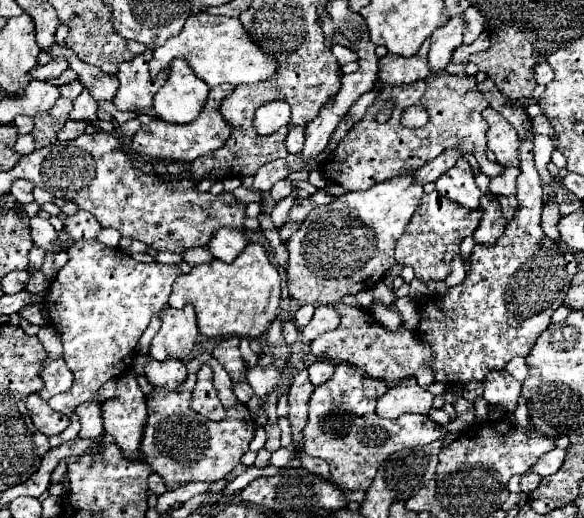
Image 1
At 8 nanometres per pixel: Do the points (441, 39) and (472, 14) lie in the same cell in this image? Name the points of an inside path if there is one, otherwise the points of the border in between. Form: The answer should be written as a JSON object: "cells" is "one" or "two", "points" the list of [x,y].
{"cells":"two","points":[[463,13],[463,17],[465,17],[466,21],[466,29],[463,35],[463,43]]}

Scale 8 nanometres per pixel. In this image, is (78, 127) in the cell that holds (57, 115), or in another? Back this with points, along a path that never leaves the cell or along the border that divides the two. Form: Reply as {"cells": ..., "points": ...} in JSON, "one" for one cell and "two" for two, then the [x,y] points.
{"cells":"two","points":[[57,141],[57,133],[69,119]]}

